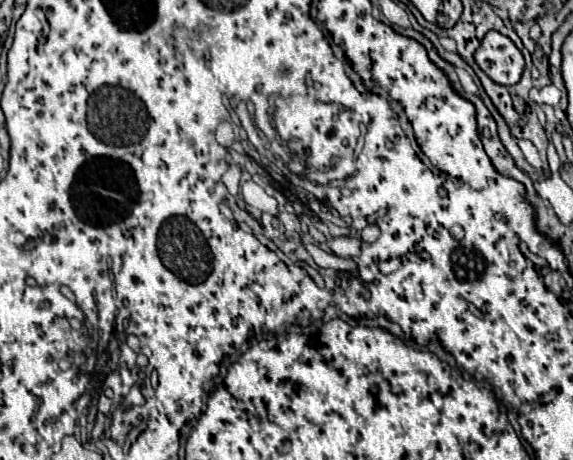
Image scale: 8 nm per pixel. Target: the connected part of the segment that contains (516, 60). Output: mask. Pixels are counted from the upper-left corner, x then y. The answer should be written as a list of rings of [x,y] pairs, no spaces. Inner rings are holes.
[[[492,32],[492,46],[480,46],[476,50],[478,66],[498,84],[516,84],[524,70],[522,52],[514,46],[508,36]]]

